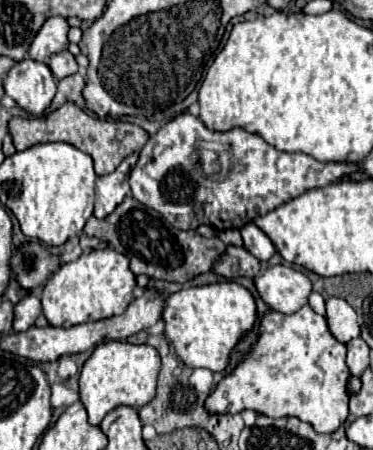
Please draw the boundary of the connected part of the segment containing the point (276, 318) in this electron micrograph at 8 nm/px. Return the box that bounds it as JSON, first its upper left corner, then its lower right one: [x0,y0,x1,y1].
[205,304,351,432]

